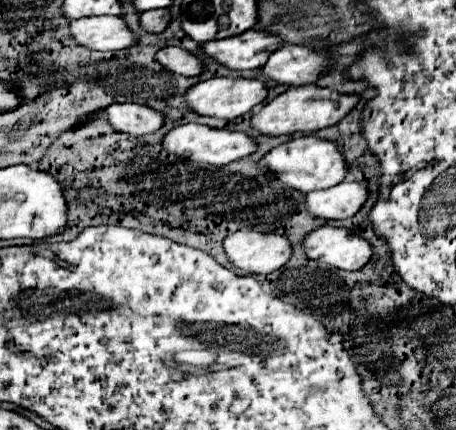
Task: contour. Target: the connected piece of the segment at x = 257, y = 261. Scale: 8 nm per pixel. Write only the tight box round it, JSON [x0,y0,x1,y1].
[224,232,292,274]

